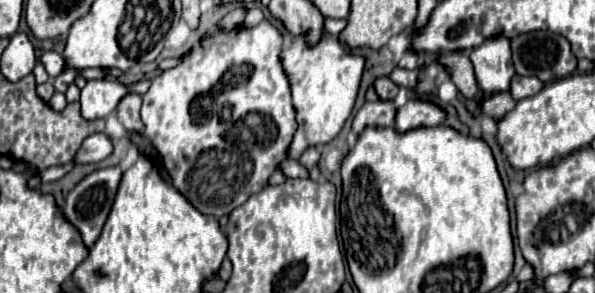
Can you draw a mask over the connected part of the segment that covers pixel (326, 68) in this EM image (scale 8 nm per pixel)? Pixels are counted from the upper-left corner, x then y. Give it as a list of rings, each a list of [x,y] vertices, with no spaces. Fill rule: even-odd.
[[[302,35],[294,37],[292,45],[280,53],[280,59],[282,59],[282,69],[290,79],[290,93],[292,93],[292,103],[296,109],[296,123],[298,123],[298,129],[292,137],[286,155],[288,159],[300,159],[300,155],[308,147],[326,145],[344,127],[346,119],[354,109],[354,101],[362,79],[364,59],[346,53],[344,45],[338,39],[330,41],[326,35],[316,47],[306,47]]]

